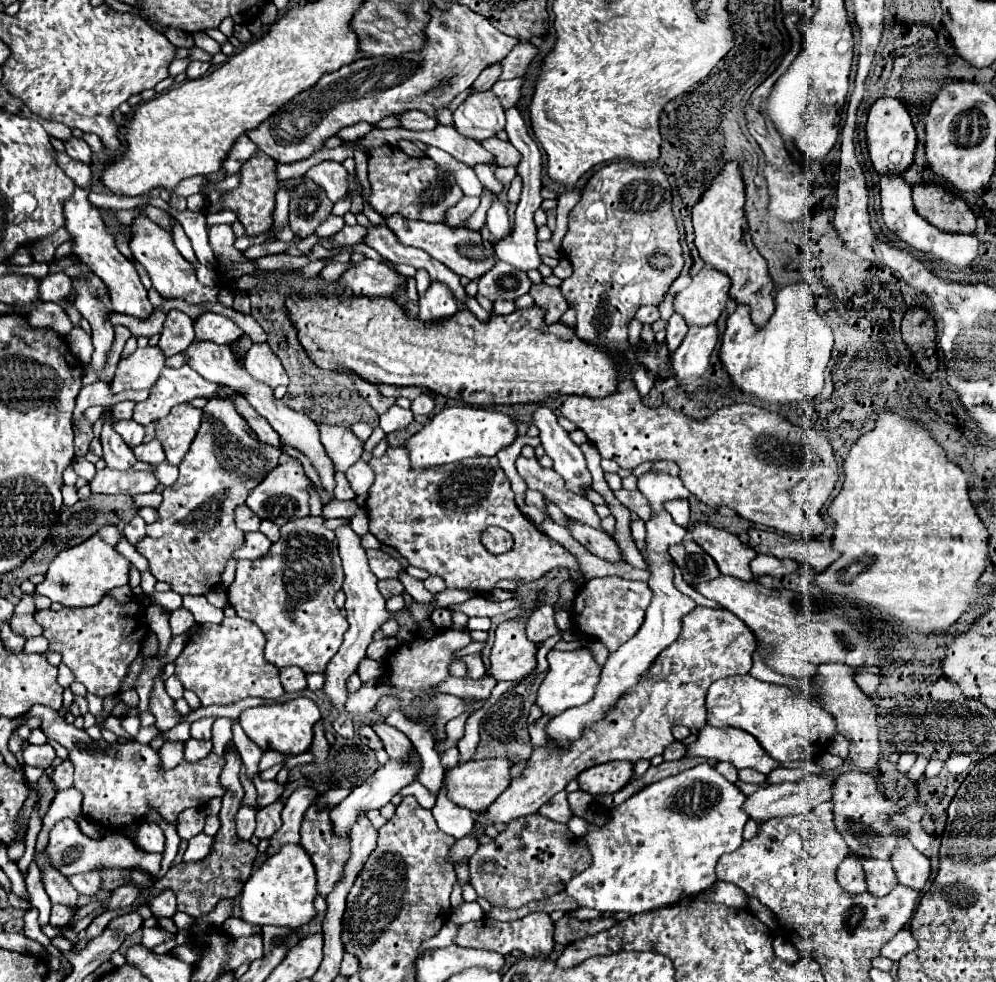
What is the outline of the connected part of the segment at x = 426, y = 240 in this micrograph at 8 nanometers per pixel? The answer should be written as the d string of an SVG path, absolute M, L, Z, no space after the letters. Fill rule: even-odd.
M399 214L389 216L387 224L397 234L401 244L425 250L429 256L433 256L439 262L443 262L445 266L449 266L455 274L465 276L469 280L481 278L481 274L487 274L497 262L493 242L485 242L481 238L481 232L477 232L477 230L469 230L469 228L449 230L449 226L445 226L445 224L429 224L429 222L419 222L419 220L405 220Z

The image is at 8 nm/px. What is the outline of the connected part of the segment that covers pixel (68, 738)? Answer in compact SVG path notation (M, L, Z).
M33 706L27 716L43 718L43 732L67 748L69 760L75 764L75 788L83 794L83 814L101 824L127 828L141 822L149 810L155 810L165 822L177 826L177 816L187 808L205 808L211 798L223 798L225 788L219 784L219 774L225 766L223 756L215 752L197 762L179 762L177 768L161 768L159 752L137 740L109 744L103 738L91 740L85 730L57 718L57 712L47 706Z

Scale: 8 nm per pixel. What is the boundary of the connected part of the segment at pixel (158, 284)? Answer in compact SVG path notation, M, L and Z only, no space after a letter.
M139 216L133 222L133 238L131 238L131 252L133 256L147 268L151 280L153 280L153 288L165 298L165 300L175 300L181 298L187 304L203 304L203 302L217 302L217 294L219 288L217 286L203 286L197 276L193 266L179 254L179 250L173 244L173 236L169 236L169 232L165 232L163 228L159 228L155 222L151 222L147 216Z

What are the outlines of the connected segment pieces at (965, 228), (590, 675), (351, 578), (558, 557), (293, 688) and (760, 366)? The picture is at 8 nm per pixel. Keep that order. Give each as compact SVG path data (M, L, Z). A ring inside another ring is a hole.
M921 182L913 186L913 202L919 216L945 232L975 232L975 214L965 200L947 192L933 182Z
M577 648L571 652L551 650L547 654L547 660L549 660L549 672L537 694L537 704L541 706L543 714L557 716L557 714L565 712L567 708L573 708L575 704L581 706L581 704L589 702L589 698L593 698L595 686L601 676L601 666L595 662L593 652L589 648Z
M349 524L341 526L335 530L337 534L337 544L339 544L339 554L343 560L343 570L345 570L345 582L343 582L343 592L347 596L345 602L345 610L347 610L347 620L349 620L349 630L345 632L345 642L341 644L341 650L333 656L333 662L327 666L327 682L323 686L325 694L333 700L333 704L337 708L343 708L345 700L347 700L347 678L349 674L353 674L359 666L359 662L365 658L365 650L373 640L373 632L377 628L381 628L381 624L387 618L395 618L397 614L389 614L385 610L385 598L381 596L381 592L377 590L377 576L371 574L369 564L367 564L367 556L365 550L361 548L361 538L351 530Z
M389 446L381 458L369 460L377 478L369 488L367 512L369 512L369 530L385 546L395 548L411 566L423 568L433 576L441 576L447 582L447 588L471 588L479 594L485 594L495 588L497 580L539 580L555 566L569 568L573 580L581 576L579 564L573 554L569 554L553 538L541 534L531 520L527 520L515 504L515 494L511 490L509 478L499 466L497 458L471 458L461 460L449 466L433 466L433 470L413 470L409 466L409 452L403 446ZM489 526L505 528L515 544L505 554L491 554L481 544L481 532Z
M293 666L281 670L281 684L285 688L285 692L299 692L307 688L307 680L305 680L305 672L297 670Z
M789 284L775 292L775 312L761 328L751 322L749 306L737 304L721 338L721 362L735 388L769 404L799 402L821 392L831 348L833 332L819 316L813 292L801 284Z

